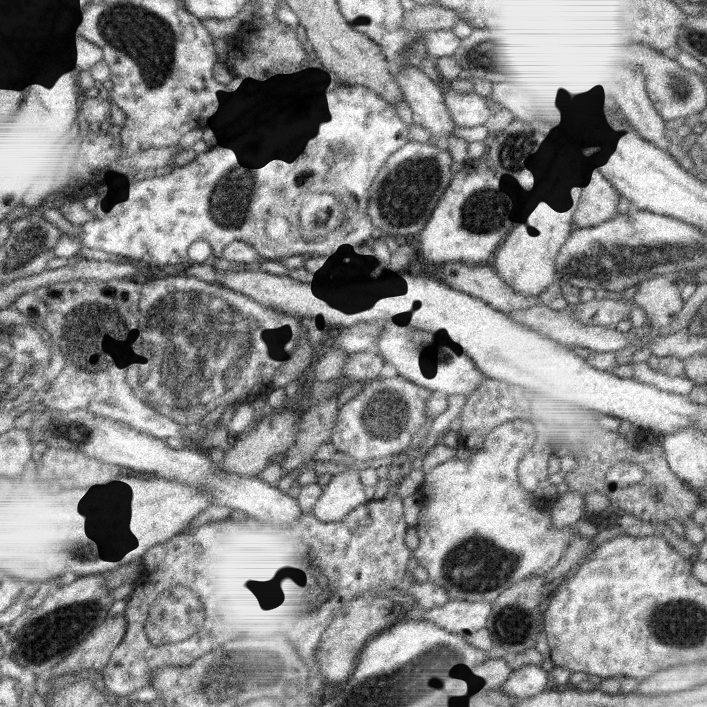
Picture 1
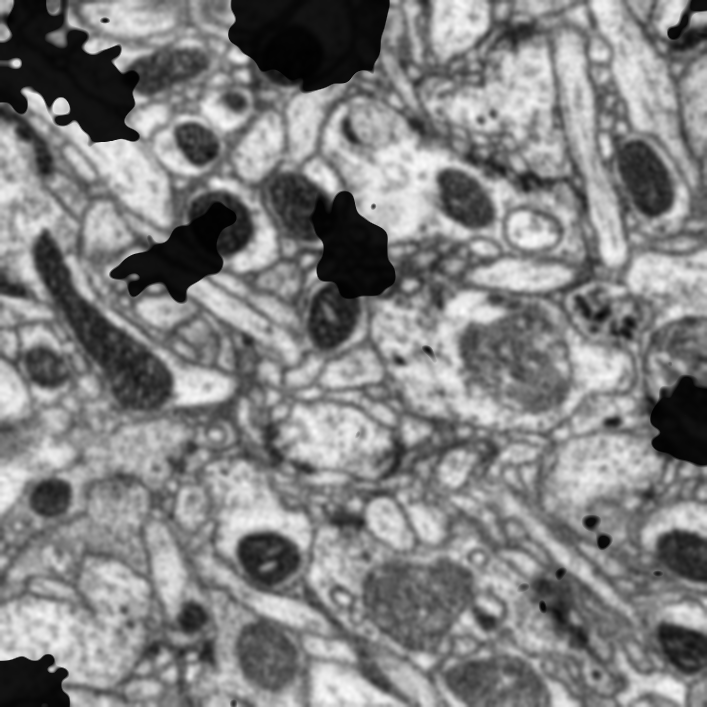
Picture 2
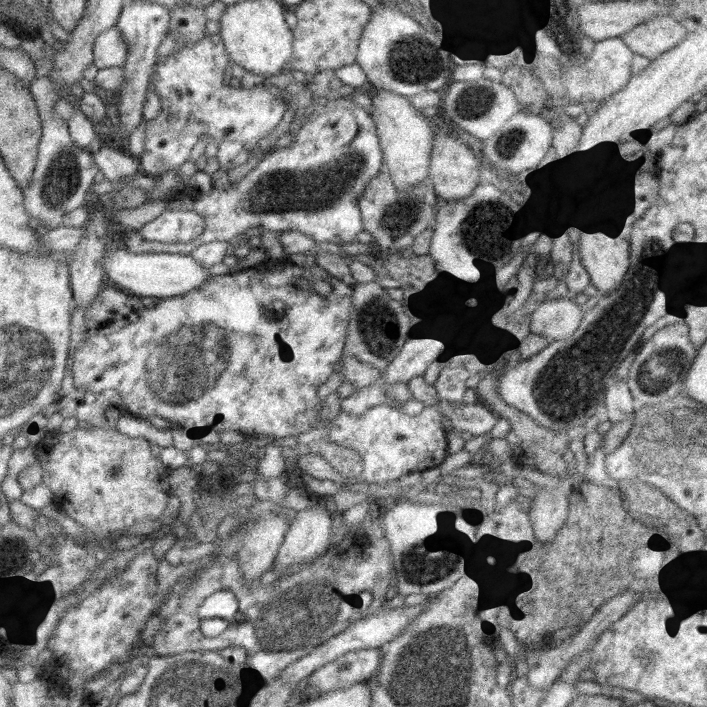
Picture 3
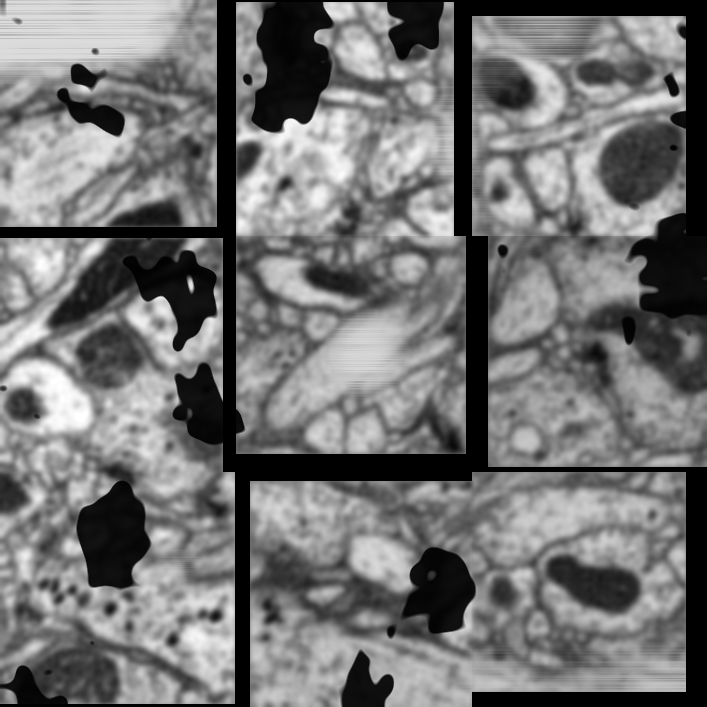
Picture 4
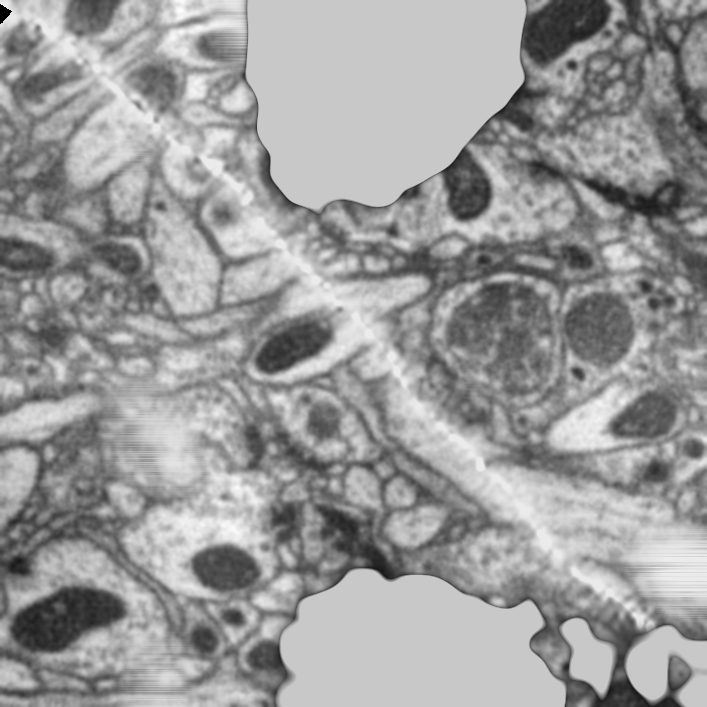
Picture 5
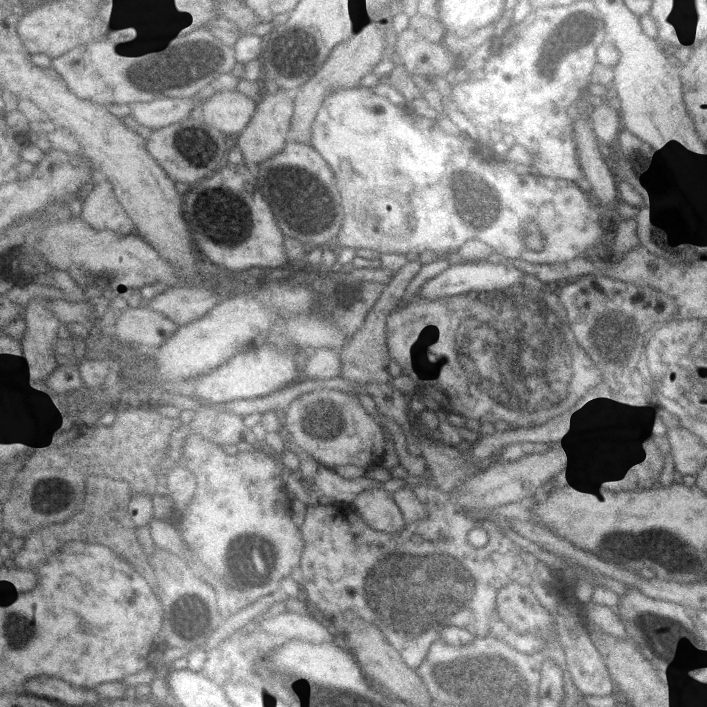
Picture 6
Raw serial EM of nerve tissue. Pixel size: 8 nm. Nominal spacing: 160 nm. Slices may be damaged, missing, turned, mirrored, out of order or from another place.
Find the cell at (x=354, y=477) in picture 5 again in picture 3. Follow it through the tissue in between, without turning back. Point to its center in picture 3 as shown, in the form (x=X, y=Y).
(x=311, y=529)

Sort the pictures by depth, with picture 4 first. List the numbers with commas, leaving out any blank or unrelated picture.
4, 5, 1, 6, 2, 3

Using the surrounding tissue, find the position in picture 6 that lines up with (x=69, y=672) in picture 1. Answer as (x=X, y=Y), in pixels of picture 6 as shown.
(x=637, y=672)

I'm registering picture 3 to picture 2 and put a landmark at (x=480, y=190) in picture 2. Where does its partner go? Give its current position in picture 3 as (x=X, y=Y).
(x=226, y=190)

